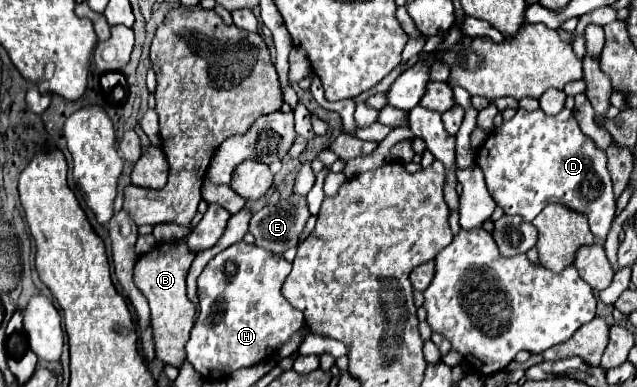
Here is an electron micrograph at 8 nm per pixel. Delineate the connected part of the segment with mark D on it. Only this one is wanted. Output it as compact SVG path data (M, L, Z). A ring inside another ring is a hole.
M518 109L510 121L504 121L502 127L494 129L476 155L478 167L484 171L486 187L494 201L504 209L506 215L522 215L526 221L532 221L546 203L562 203L574 211L580 211L588 217L590 231L596 239L604 241L612 221L616 217L616 199L612 189L612 179L606 169L606 151L596 147L596 143L584 135L578 127L572 111L562 109L556 117L548 117L542 109L524 111Z

